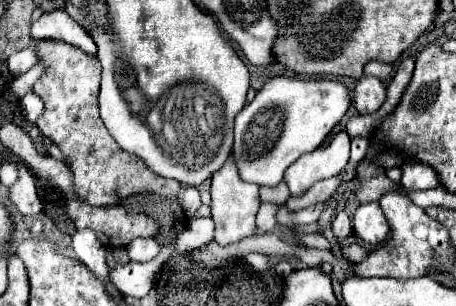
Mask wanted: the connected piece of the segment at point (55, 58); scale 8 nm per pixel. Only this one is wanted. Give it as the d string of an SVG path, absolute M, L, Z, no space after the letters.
M57 39L43 41L37 51L39 61L47 67L33 87L35 95L45 103L45 113L37 121L37 127L67 157L75 177L77 195L89 205L117 205L133 193L147 191L163 197L177 195L181 187L177 181L155 175L137 155L117 147L115 139L103 125L97 105L101 81L101 65L97 57L85 55L81 49Z

